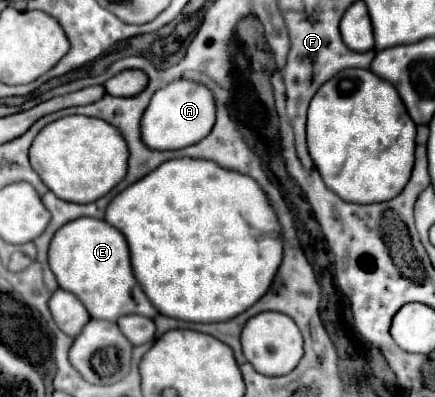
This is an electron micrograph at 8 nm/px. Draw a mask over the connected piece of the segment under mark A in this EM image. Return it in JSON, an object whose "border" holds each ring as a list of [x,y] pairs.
{"border":[[[177,79],[167,87],[159,89],[151,97],[145,115],[141,117],[141,141],[153,151],[181,149],[201,141],[211,131],[213,123],[215,123],[215,101],[211,91],[199,83]]]}

